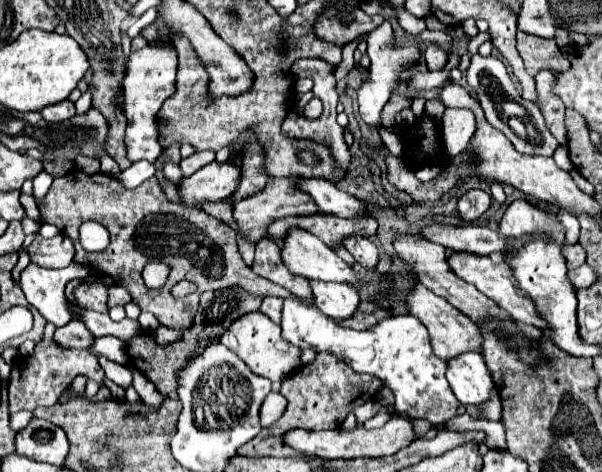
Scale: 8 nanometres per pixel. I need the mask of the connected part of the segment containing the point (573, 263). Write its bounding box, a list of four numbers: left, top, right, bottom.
[563,244,585,270]

